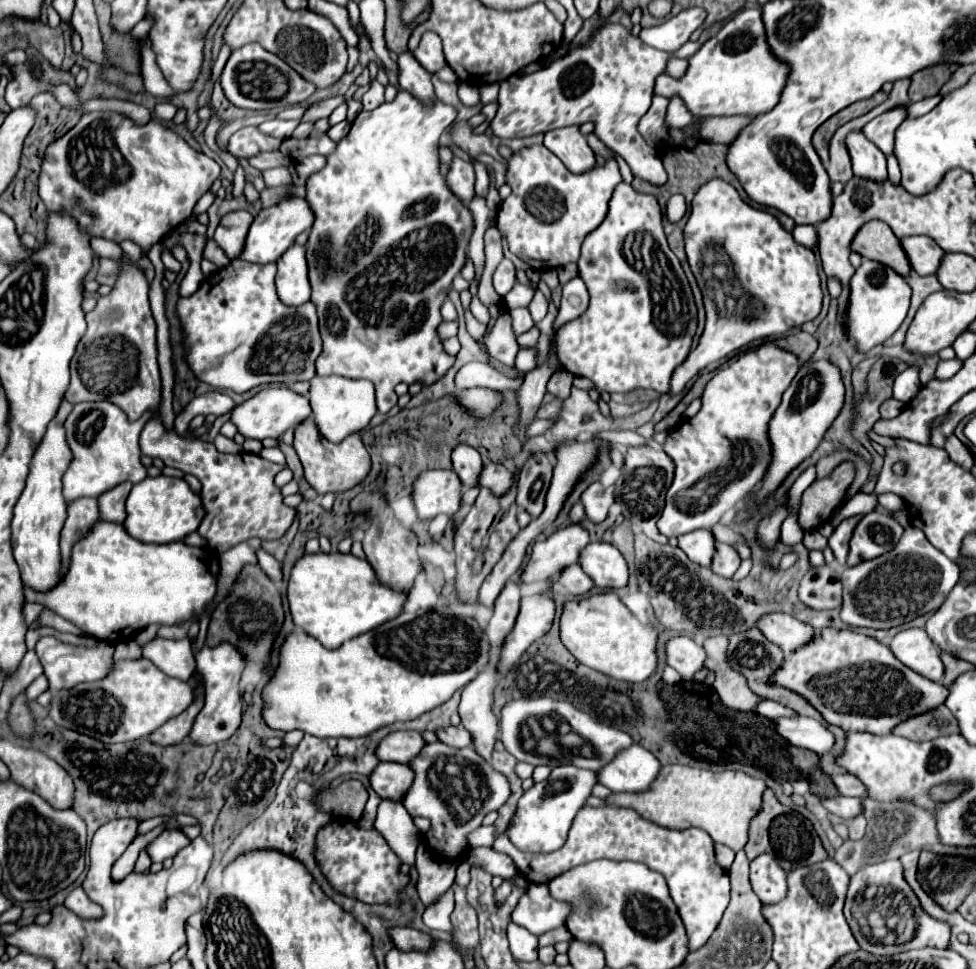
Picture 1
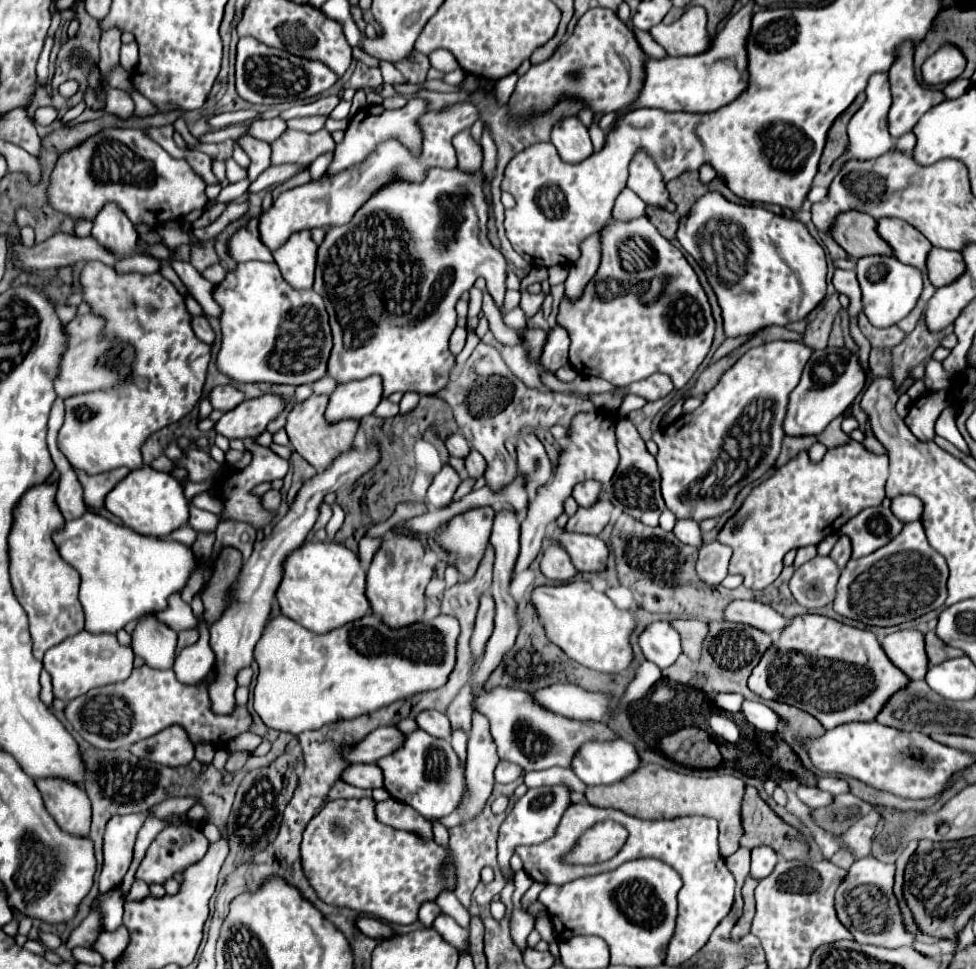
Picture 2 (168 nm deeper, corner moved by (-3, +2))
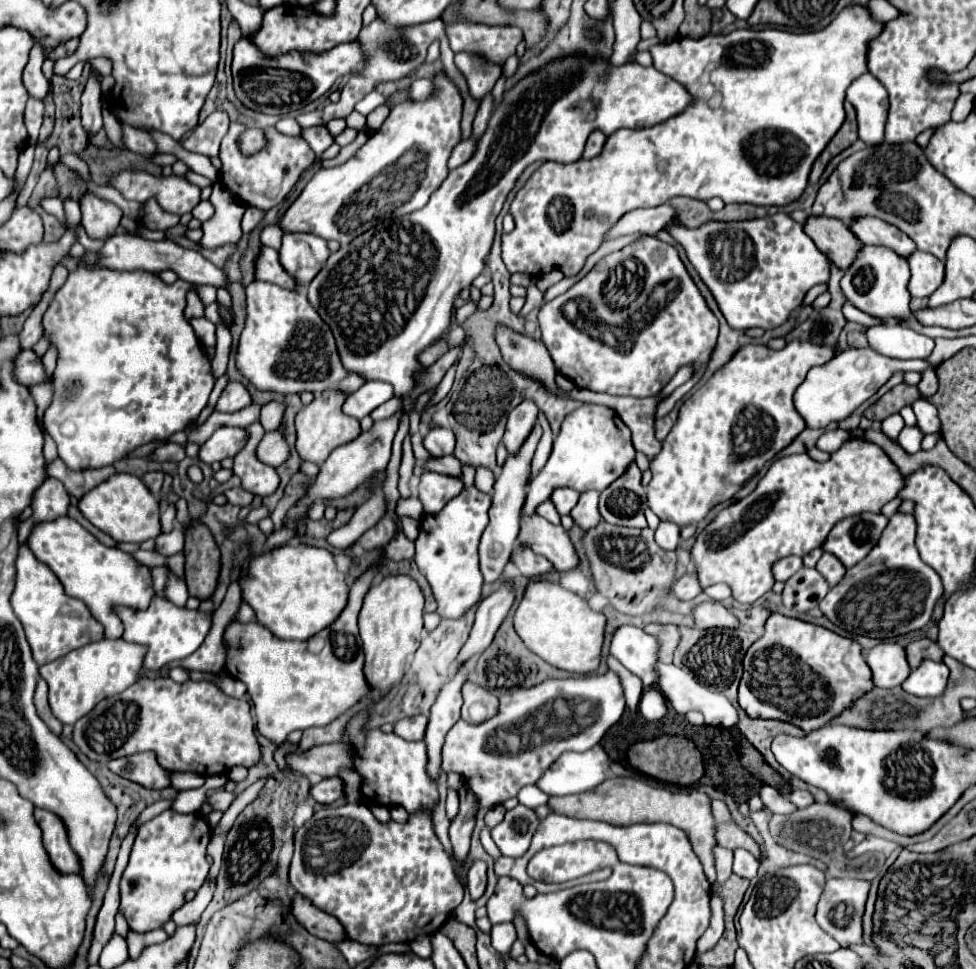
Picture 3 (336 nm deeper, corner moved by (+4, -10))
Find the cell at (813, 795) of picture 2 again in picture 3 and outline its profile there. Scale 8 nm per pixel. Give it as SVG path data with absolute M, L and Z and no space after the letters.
M762 784L758 790L758 796L762 800L762 804L772 812L772 814L792 814L796 810L796 806L792 806L788 802L788 798L784 798L776 788Z

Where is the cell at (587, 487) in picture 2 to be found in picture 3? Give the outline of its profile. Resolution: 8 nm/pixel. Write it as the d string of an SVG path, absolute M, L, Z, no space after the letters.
M556 488L554 492L552 492L552 504L556 506L556 510L564 516L564 514L570 514L570 510L576 506L576 502L578 502L578 492L576 490L572 490L572 488Z

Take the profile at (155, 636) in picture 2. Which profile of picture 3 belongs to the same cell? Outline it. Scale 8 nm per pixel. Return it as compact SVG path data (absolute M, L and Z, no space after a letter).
M160 596L152 598L148 610L132 610L124 606L116 610L116 614L120 614L120 620L124 624L124 640L148 646L148 654L144 660L148 670L160 670L168 662L184 660L200 648L200 644L212 628L212 612L178 608Z

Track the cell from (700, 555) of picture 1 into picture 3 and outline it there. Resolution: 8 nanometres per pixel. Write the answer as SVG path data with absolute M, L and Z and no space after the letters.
M660 522L656 532L654 532L654 540L660 548L664 550L676 550L678 546L678 538L680 538L680 528L672 522Z

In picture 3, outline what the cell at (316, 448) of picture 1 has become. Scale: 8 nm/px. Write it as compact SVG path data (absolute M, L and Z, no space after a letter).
M328 388L320 396L316 396L314 402L310 402L308 406L304 406L298 412L298 416L296 416L296 434L298 434L296 452L302 456L302 460L322 464L334 448L354 440L362 432L360 422L342 412L342 404L346 398L348 398L346 392L342 392L338 388Z

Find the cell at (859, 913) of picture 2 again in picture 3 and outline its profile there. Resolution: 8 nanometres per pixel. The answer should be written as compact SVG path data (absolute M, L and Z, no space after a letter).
M828 878L826 880L822 898L818 902L816 922L824 932L836 938L844 948L848 944L862 944L862 922L860 920L862 920L868 888L870 888L870 882L866 880L852 880L852 878Z

